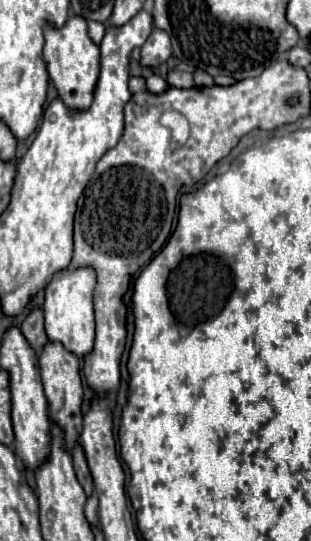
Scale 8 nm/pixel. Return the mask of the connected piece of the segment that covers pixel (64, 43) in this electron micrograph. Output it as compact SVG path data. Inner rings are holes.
M73 16L67 20L63 28L45 28L45 62L49 76L57 88L59 98L65 102L67 108L75 112L83 112L93 104L95 88L99 82L99 46L95 46L87 34L87 22L79 16Z

